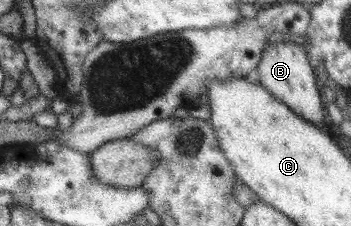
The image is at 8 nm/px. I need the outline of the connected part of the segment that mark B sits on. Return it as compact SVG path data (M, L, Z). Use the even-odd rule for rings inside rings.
M288 40L274 44L266 42L255 71L255 81L270 92L270 95L274 96L276 100L280 100L290 112L300 115L317 126L325 127L323 125L323 104L312 70L302 46L288 42Z

